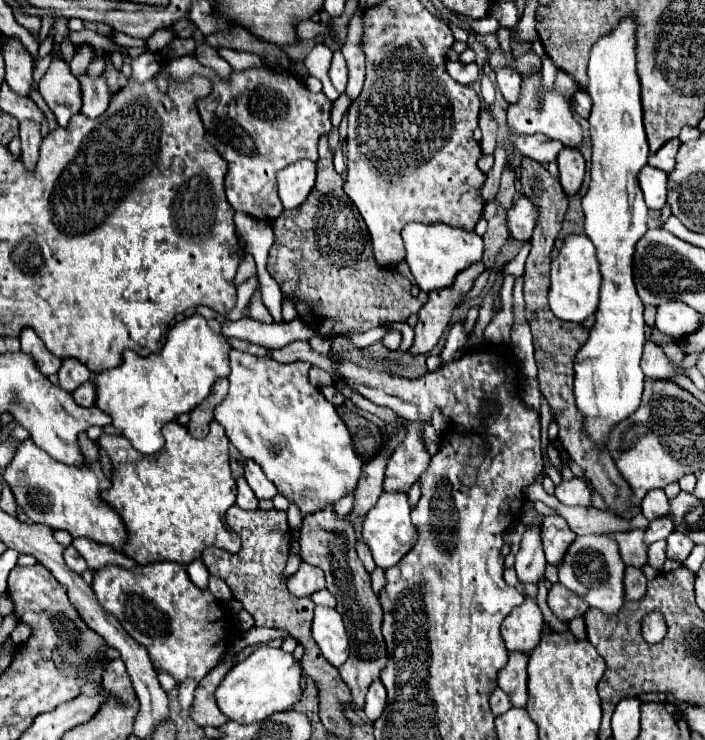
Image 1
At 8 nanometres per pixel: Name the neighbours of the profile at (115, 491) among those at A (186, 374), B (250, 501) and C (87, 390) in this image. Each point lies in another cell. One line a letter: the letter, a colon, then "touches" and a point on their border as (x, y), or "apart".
A: touches (209, 393)
B: touches (236, 491)
C: apart

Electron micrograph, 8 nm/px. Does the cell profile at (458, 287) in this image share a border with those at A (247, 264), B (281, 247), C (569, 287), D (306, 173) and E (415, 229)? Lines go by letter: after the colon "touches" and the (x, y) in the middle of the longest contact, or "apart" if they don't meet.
A: apart
B: touches (424, 304)
C: apart
D: apart
E: touches (455, 277)

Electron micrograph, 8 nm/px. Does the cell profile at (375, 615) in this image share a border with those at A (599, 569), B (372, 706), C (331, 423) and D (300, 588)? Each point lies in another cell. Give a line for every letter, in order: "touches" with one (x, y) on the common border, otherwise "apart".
A: apart
B: touches (367, 691)
C: touches (319, 509)
D: touches (319, 568)

